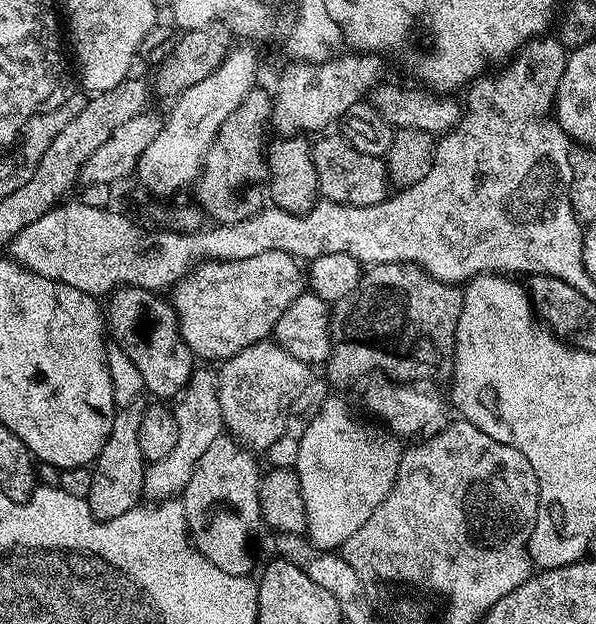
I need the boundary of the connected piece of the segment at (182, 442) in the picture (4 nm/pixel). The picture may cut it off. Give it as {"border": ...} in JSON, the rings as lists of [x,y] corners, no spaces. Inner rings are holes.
{"border":[[[200,367],[193,371],[188,387],[180,393],[174,404],[178,443],[174,445],[174,450],[170,450],[170,454],[166,454],[166,458],[153,460],[144,469],[144,496],[150,498],[149,501],[159,502],[165,498],[179,497],[190,482],[190,474],[194,474],[194,466],[198,466],[198,458],[202,458],[210,442],[214,442],[214,438],[225,431],[217,373],[208,369],[211,367]]]}

